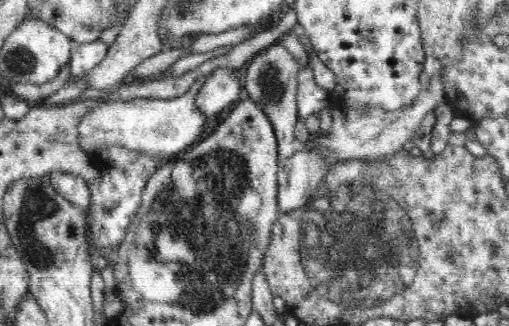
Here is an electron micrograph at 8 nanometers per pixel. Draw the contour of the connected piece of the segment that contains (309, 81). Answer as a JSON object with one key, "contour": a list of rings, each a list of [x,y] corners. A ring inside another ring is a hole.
{"contour":[[[312,46],[306,48],[308,66],[298,74],[298,120],[306,119],[310,115],[314,115],[332,105],[328,100],[329,92],[318,87],[318,84],[313,79],[314,73],[310,62],[310,55],[313,51]]]}

